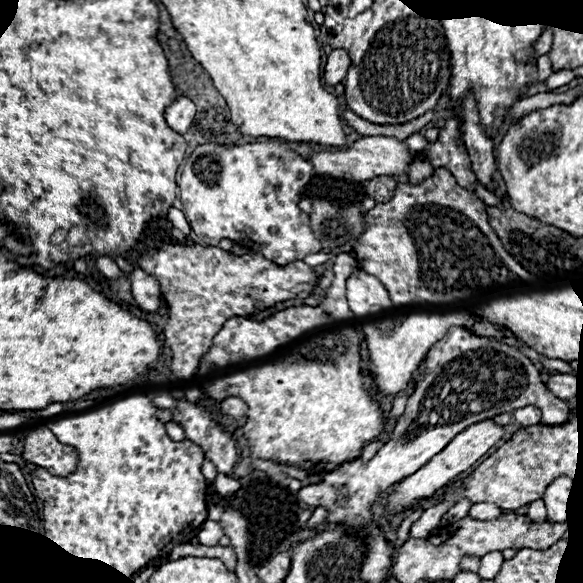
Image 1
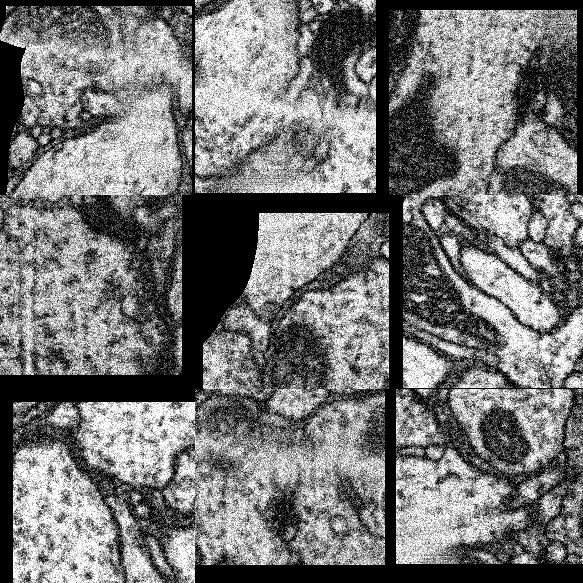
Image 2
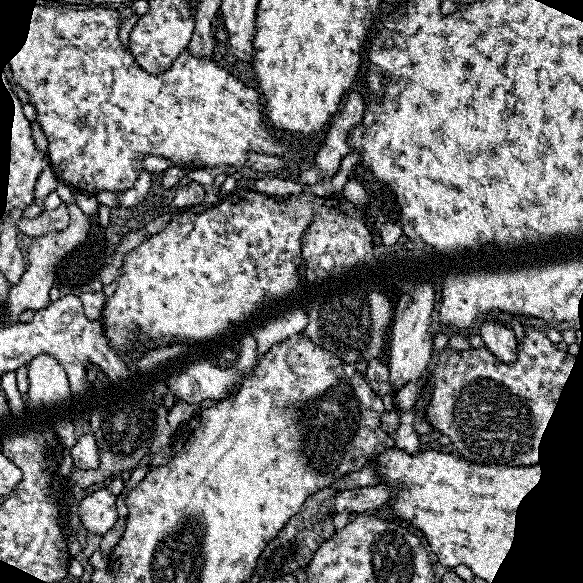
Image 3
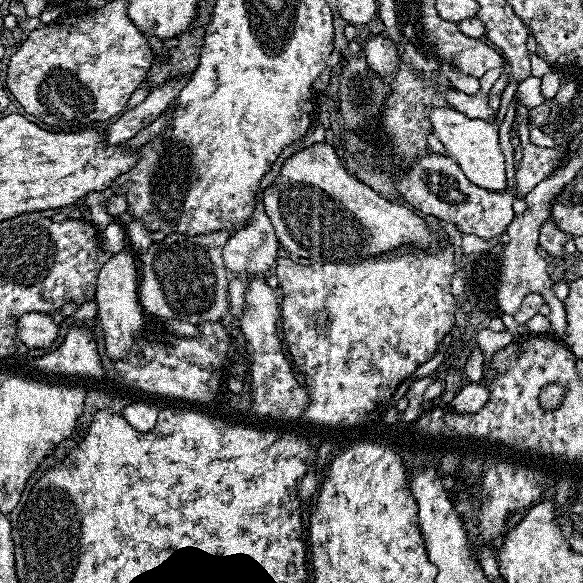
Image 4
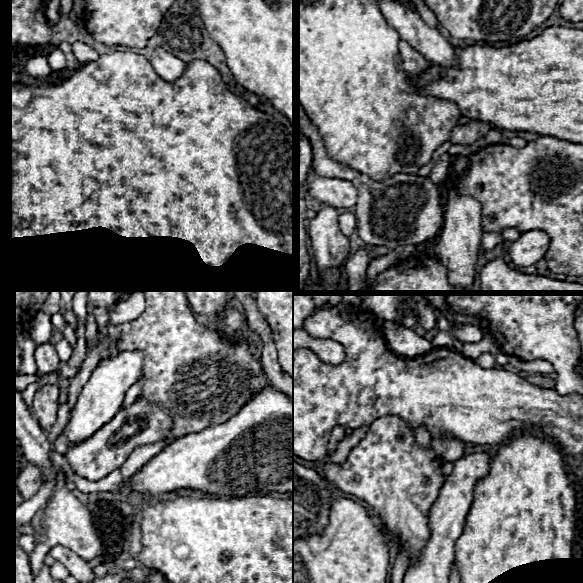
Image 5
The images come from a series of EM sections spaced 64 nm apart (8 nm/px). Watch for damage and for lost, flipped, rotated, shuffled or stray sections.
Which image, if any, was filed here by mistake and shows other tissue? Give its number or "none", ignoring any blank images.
none

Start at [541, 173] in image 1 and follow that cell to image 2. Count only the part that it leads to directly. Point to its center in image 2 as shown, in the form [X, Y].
[513, 405]

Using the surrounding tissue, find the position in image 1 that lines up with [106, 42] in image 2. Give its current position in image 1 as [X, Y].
[388, 111]

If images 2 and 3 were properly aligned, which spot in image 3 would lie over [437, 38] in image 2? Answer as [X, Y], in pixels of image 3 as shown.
[245, 530]

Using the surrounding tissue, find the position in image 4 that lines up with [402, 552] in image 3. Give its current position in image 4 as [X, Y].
[60, 109]

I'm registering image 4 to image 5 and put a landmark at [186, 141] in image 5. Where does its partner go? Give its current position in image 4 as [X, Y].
[132, 497]

